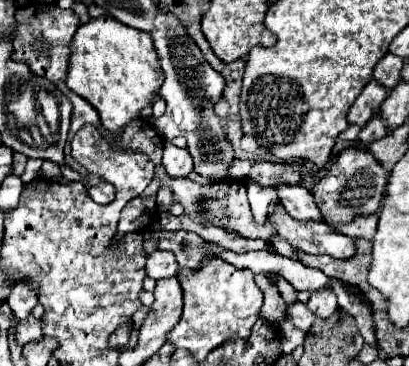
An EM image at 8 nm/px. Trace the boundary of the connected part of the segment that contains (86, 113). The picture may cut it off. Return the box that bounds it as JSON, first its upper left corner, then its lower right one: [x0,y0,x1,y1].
[66,87,100,139]

